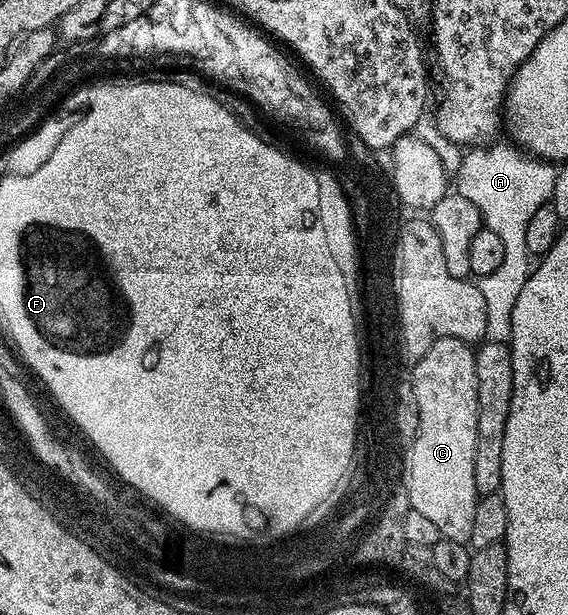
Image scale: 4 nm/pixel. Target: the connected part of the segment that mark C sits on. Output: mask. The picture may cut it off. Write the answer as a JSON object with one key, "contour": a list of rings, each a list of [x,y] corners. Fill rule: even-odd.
{"contour":[[[442,338],[438,342],[434,342],[434,346],[430,346],[430,350],[426,350],[426,354],[422,354],[412,376],[416,379],[416,392],[419,393],[420,408],[423,408],[423,423],[421,424],[420,440],[417,441],[416,452],[413,453],[413,461],[410,464],[410,486],[414,501],[411,508],[418,510],[418,514],[424,515],[430,522],[434,522],[434,526],[438,526],[443,539],[453,540],[459,544],[468,544],[470,529],[474,527],[474,510],[478,499],[478,493],[474,486],[474,446],[478,438],[478,370],[476,369],[476,353],[473,345],[462,342],[458,338]]]}

